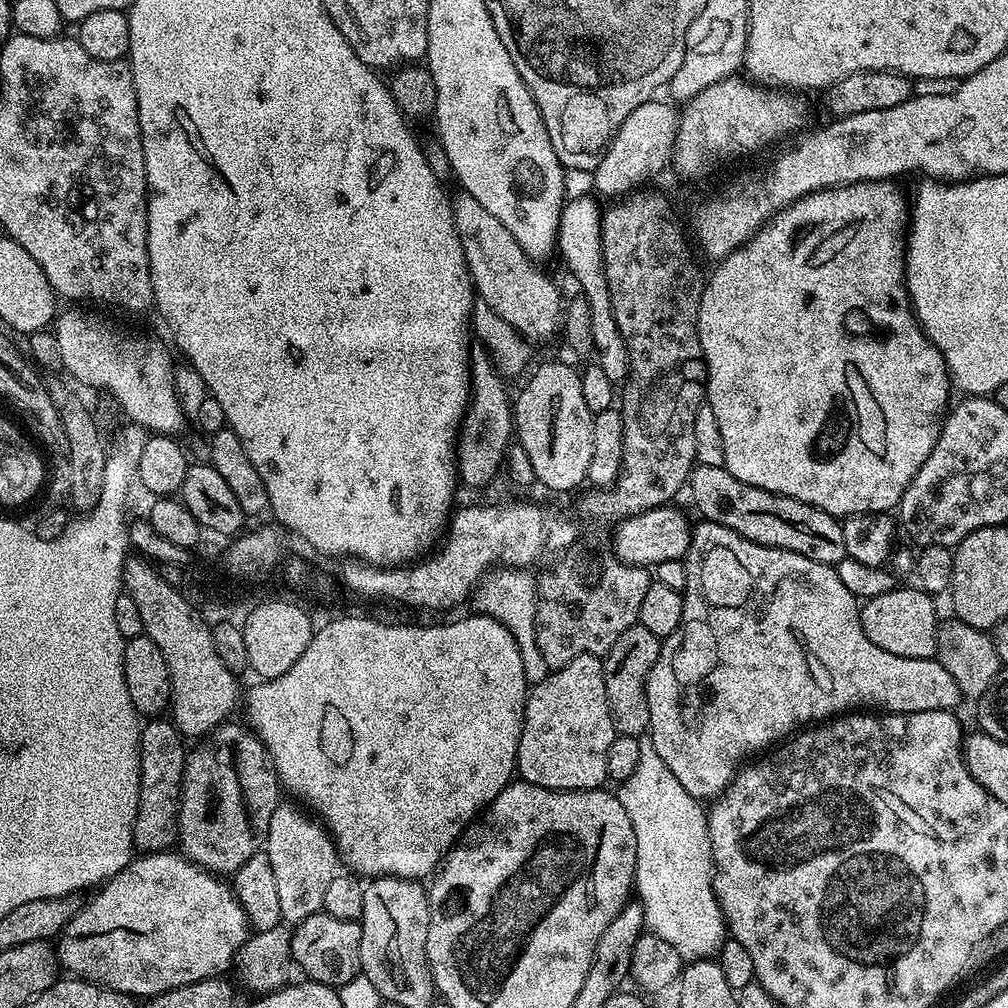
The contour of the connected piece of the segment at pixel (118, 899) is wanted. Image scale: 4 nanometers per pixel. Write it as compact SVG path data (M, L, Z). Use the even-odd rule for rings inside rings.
M176 850L167 852L149 852L140 854L133 859L132 863L127 864L118 875L112 877L95 893L96 897L92 901L85 903L80 911L64 925L64 931L58 937L58 960L65 969L68 968L73 977L89 980L92 984L101 984L104 988L112 988L115 992L125 992L127 996L133 998L151 998L174 990L178 986L190 986L190 982L202 982L211 976L223 977L228 967L237 963L238 957L244 952L250 940L250 925L248 915L242 910L238 902L233 885L228 884L227 879L221 878L215 872L198 866L193 860Z

